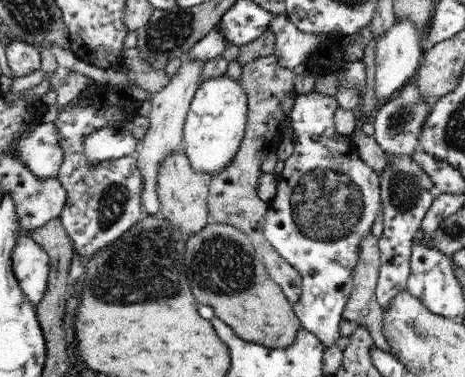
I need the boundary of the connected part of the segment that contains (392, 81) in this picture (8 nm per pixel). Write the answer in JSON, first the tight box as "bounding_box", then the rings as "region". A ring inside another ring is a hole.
{"bounding_box":[375,17,421,100],"region":[[[407,17],[400,21],[395,21],[394,25],[386,32],[383,33],[381,38],[377,40],[376,49],[376,73],[375,73],[375,86],[377,100],[382,98],[391,98],[393,94],[397,94],[419,68],[419,60],[421,60],[421,38],[417,27],[413,21],[409,21]]]}

